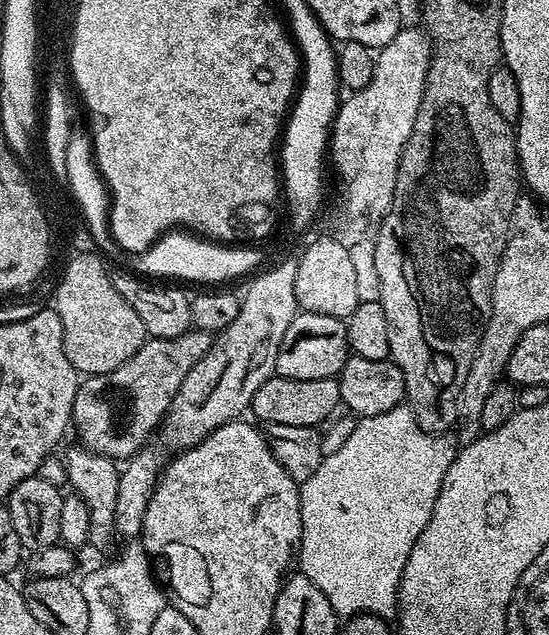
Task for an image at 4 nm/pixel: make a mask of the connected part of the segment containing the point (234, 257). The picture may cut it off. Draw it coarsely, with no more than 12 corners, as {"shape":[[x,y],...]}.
{"shape":[[177,229],[137,260],[154,279],[224,283],[251,274],[256,250]]}

